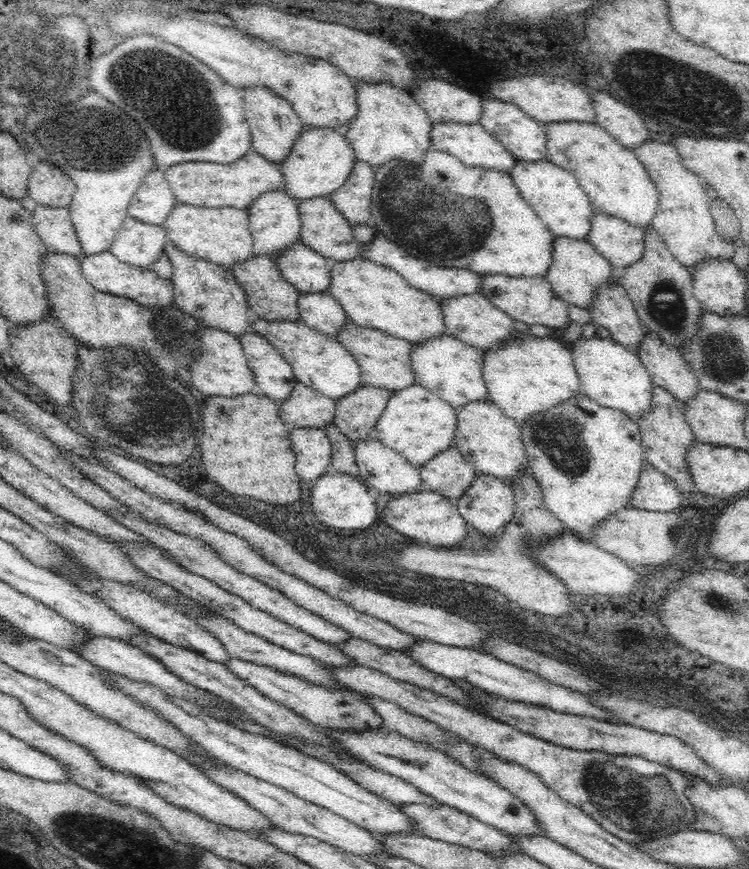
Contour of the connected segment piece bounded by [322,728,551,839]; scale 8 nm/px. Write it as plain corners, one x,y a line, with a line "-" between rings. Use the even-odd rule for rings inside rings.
329,728
322,729
332,739
338,739
354,755
362,757
364,762
372,768
405,780
440,804
456,808
459,812
464,812
510,837
551,839
539,823
535,813
514,793
490,777
466,770
441,752
436,752
419,742
412,742
397,732
390,732
387,728
382,728
378,732
370,730
362,734
337,732

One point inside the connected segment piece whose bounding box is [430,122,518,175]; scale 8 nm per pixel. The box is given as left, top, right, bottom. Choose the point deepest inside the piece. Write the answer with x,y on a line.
470,143

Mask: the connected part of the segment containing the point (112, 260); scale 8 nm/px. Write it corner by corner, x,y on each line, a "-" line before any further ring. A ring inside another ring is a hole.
109,250
96,254
84,254
77,261
82,276
98,292
128,297
140,305
164,306
173,302
173,283
171,280
162,280
151,269
136,268
122,263

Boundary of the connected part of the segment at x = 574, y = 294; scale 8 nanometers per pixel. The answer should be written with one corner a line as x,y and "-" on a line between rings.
554,238
552,264
548,268
545,279
551,284
552,290
568,306
577,306
590,311
596,294
614,282
614,276
620,279
620,271
598,252
598,249
588,240
574,238

